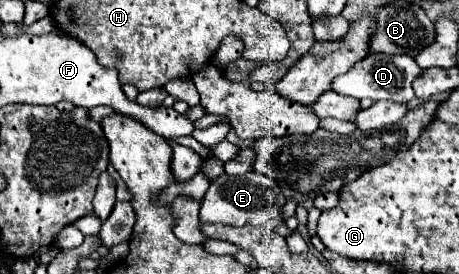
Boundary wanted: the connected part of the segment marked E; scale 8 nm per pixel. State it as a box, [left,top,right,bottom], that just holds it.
[200,173,286,229]

